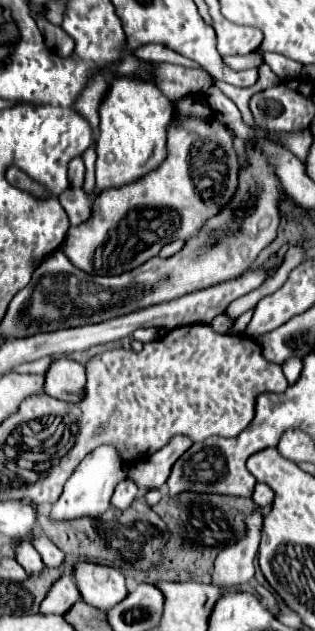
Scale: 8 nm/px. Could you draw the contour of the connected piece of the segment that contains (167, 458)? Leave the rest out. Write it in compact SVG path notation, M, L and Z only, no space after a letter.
M185 435L173 437L165 447L155 451L155 455L141 459L129 469L129 477L143 489L159 489L169 479L173 463L193 445L193 441Z

